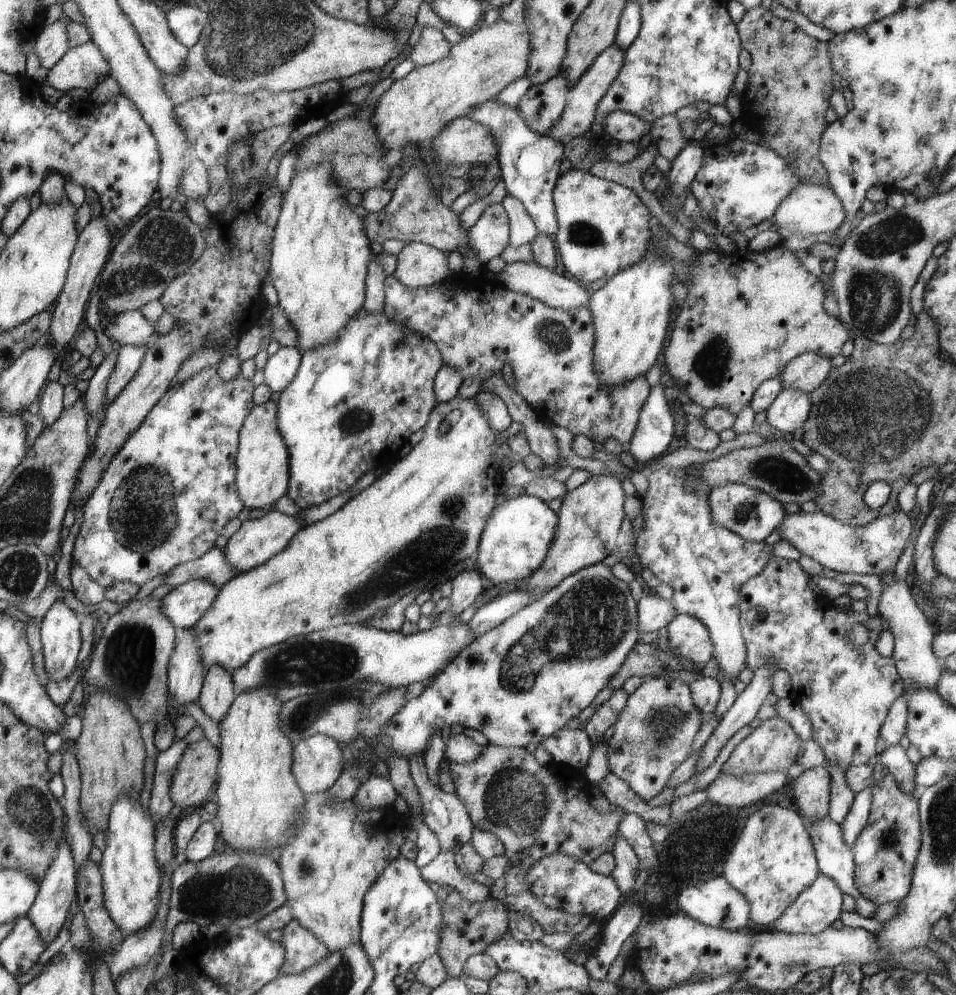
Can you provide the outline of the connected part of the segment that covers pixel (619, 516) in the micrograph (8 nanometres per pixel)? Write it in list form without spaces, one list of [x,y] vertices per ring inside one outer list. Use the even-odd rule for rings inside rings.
[[[612,473],[594,474],[587,482],[565,495],[563,505],[558,510],[560,528],[557,538],[550,546],[542,567],[525,580],[520,589],[530,589],[537,598],[558,587],[563,580],[604,560],[616,548],[616,536],[620,534],[620,524],[624,520],[624,492],[622,484]]]

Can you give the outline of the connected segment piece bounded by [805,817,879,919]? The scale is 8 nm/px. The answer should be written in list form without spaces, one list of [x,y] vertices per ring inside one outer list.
[[[829,817],[815,821],[814,823],[809,822],[806,818],[805,820],[805,824],[809,825],[809,836],[817,852],[818,863],[821,865],[822,875],[830,877],[838,888],[840,888],[840,891],[854,897],[856,901],[856,913],[869,919],[874,917],[879,906],[862,896],[860,890],[858,890],[856,886],[857,862],[851,847],[844,843],[841,826],[833,822]]]

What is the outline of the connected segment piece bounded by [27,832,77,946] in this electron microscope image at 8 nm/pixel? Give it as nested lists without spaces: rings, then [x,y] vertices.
[[[65,832],[64,839],[57,849],[57,858],[52,862],[52,866],[48,868],[45,876],[40,880],[40,894],[37,896],[33,907],[29,909],[27,916],[33,922],[34,927],[39,931],[43,942],[50,945],[60,928],[64,926],[68,912],[70,912],[70,904],[74,902],[76,897],[76,858],[73,856],[72,845],[66,840]]]

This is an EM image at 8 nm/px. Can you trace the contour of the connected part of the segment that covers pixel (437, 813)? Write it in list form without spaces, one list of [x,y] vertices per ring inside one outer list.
[[[415,757],[408,760],[410,773],[421,801],[421,808],[419,809],[421,820],[438,838],[441,850],[455,852],[460,846],[470,843],[475,827],[471,822],[464,802],[455,793],[447,794],[431,782],[423,757]]]

